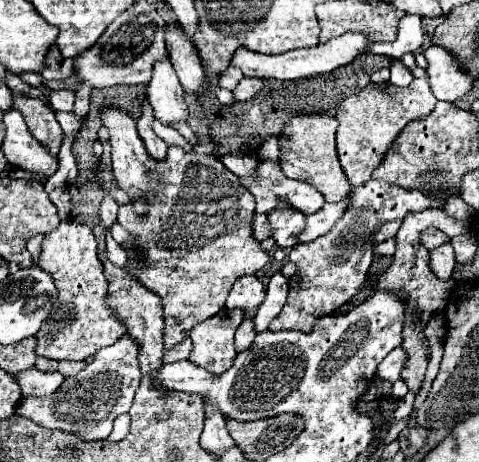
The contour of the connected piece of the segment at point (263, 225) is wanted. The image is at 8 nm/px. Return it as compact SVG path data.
M256 214L254 216L254 236L258 236L258 240L266 240L270 238L270 222L268 222L268 214Z

